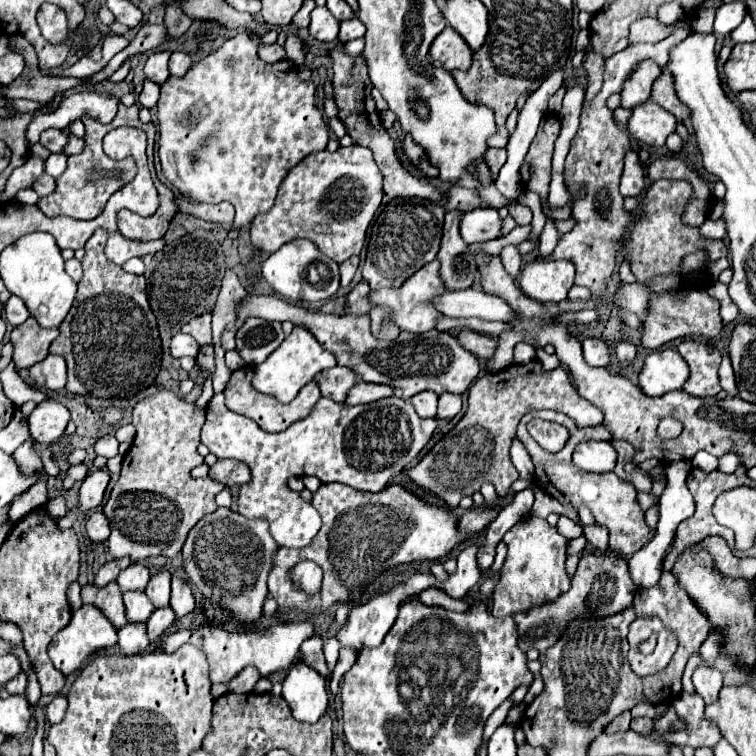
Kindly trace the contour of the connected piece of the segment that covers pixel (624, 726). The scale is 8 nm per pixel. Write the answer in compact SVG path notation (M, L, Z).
M623 712L621 716L617 716L611 724L607 724L605 732L607 734L613 734L613 732L627 732L629 730L629 720L631 720L631 712Z

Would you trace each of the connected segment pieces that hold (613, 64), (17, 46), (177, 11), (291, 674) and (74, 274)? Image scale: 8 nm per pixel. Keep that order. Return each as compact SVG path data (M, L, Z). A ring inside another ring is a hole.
M681 24L663 42L635 44L635 46L629 46L627 50L607 58L603 88L597 92L597 96L591 102L587 102L583 106L579 130L577 130L575 138L571 140L571 150L565 158L565 184L567 184L569 192L579 192L579 188L587 186L587 194L585 194L585 198L575 200L571 216L577 220L577 224L571 232L561 236L551 258L561 258L561 260L573 262L575 264L575 284L587 286L593 292L593 296L603 294L603 290L607 288L607 282L615 268L617 254L621 252L621 240L625 238L625 232L627 232L629 224L633 222L633 216L623 210L623 198L619 194L619 180L623 174L623 156L631 148L629 134L615 124L613 112L605 106L605 100L611 94L621 92L627 74L641 60L651 58L657 66L663 68L669 60L669 48L693 32L695 30L689 24Z
M21 34L10 36L10 46L23 56L25 70L15 82L11 82L9 86L1 86L1 94L5 98L29 98L47 104L55 94L81 84L79 78L51 78L47 74L41 74L33 46Z
M173 4L171 8L167 8L167 14L165 14L165 24L167 24L167 30L173 38L179 38L189 26L191 26L191 18L187 18L183 14L183 10Z
M297 662L287 670L283 680L283 698L287 700L295 720L317 722L329 704L325 678L311 666Z
M75 257L65 262L65 270L76 283L78 283L83 276L81 262Z

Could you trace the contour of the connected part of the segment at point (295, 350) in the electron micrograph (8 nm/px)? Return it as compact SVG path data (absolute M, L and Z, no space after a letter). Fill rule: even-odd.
M295 326L293 332L283 340L283 344L263 362L257 366L255 370L255 378L253 378L253 386L263 392L269 394L273 398L277 398L279 402L287 404L291 402L297 392L313 380L313 376L325 368L333 368L337 364L335 356L331 352L327 352L325 348L321 348L321 344L315 340L315 336L303 328L303 326Z

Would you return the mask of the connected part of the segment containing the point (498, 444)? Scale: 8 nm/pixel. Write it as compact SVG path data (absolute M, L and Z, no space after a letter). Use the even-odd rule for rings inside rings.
M533 362L529 368L511 366L497 374L485 374L469 388L467 414L451 430L451 434L437 442L435 448L415 468L405 472L407 478L445 500L449 508L457 508L461 496L473 496L473 492L477 492L483 482L491 482L497 494L507 498L511 484L519 478L509 458L509 446L515 438L517 424L523 414L541 408L551 408L571 416L579 428L603 424L603 412L577 394L565 368L543 372L541 364L537 362Z

